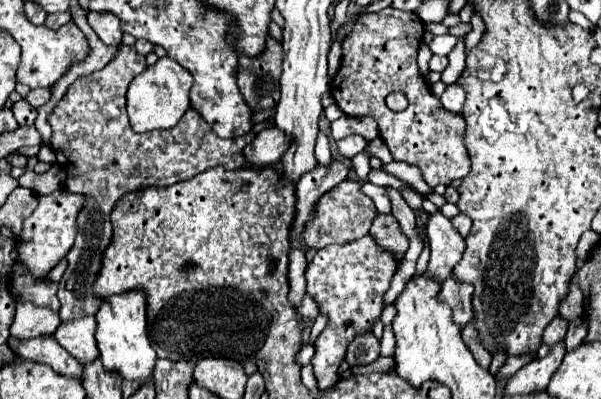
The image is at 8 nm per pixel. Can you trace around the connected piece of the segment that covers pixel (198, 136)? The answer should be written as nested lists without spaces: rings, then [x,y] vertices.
[[[120,45],[116,59],[100,71],[78,77],[48,117],[52,125],[50,147],[56,153],[58,165],[66,171],[64,189],[84,195],[84,207],[76,219],[76,243],[66,257],[68,267],[58,283],[62,321],[94,315],[100,307],[102,299],[92,291],[92,285],[102,267],[102,255],[112,239],[110,213],[126,193],[144,187],[168,187],[212,167],[240,169],[246,161],[242,153],[246,139],[220,139],[194,109],[188,109],[172,129],[134,133],[126,117],[126,89],[144,69],[144,57],[138,55],[134,47]]]

